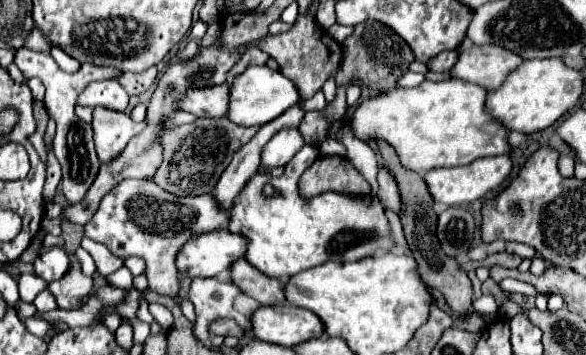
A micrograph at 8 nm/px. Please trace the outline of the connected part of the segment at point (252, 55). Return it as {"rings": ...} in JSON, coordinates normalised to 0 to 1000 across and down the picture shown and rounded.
{"rings":[[[425,135],[408,172],[387,208],[387,231],[394,234],[396,225],[413,208],[428,183],[451,183],[459,169],[459,158],[452,146],[445,146],[440,135]]]}

